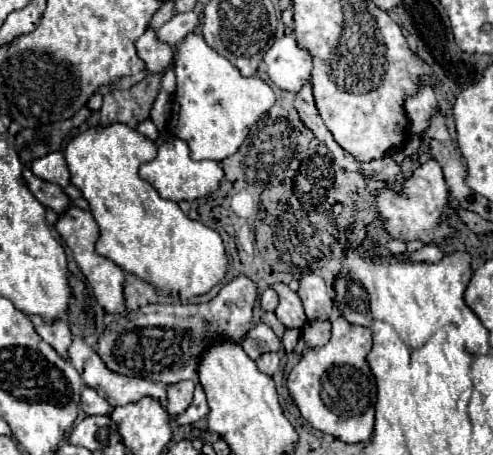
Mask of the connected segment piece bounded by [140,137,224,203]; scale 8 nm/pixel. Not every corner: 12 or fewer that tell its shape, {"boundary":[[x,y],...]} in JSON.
{"boundary":[[170,137],[140,177],[178,203],[216,191],[218,161],[190,159]]}

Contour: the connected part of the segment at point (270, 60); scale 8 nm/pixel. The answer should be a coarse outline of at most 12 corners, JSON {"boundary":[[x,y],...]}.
{"boundary":[[280,37],[264,55],[270,81],[296,93],[312,57]]}

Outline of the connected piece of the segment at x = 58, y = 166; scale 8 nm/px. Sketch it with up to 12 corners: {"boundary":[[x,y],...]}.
{"boundary":[[60,151],[32,161],[32,173],[44,181],[70,185]]}

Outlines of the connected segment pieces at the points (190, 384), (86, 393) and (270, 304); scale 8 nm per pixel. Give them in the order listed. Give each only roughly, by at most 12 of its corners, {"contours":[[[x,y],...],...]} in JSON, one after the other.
{"contours":[[[194,379],[168,385],[172,417],[190,405]],[[84,387],[80,409],[86,415],[110,415],[114,407],[92,387]],[[266,289],[260,297],[264,311],[274,311],[278,295],[274,289]]]}

